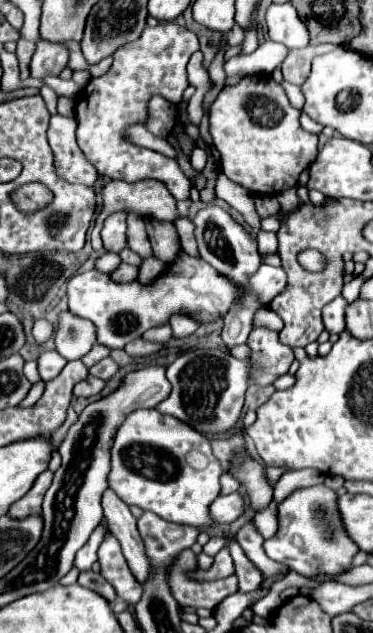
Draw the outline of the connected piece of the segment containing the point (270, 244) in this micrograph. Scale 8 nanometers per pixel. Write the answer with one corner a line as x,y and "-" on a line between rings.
260,231
258,233
258,247
260,247
260,255
266,255
266,253
274,253
276,251
276,233
270,233
270,231

